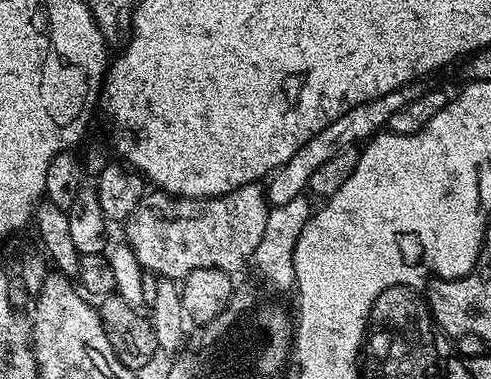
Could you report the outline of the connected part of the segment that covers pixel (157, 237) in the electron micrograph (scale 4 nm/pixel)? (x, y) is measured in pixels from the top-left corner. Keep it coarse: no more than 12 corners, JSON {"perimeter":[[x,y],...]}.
{"perimeter":[[245,184],[140,202],[124,239],[146,273],[252,261],[270,211]]}

